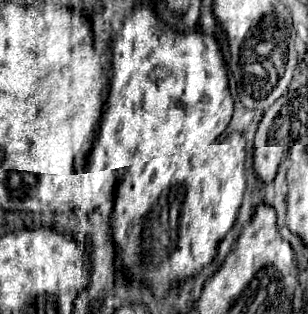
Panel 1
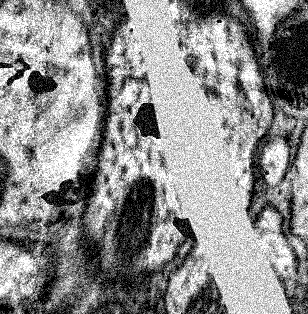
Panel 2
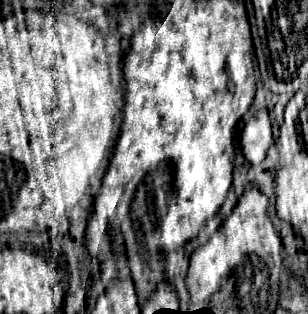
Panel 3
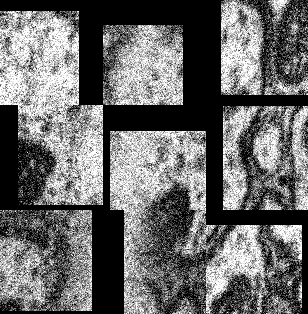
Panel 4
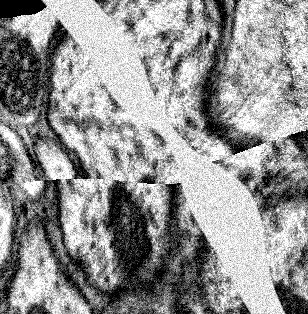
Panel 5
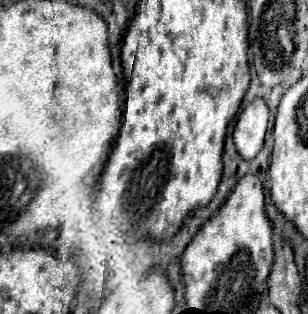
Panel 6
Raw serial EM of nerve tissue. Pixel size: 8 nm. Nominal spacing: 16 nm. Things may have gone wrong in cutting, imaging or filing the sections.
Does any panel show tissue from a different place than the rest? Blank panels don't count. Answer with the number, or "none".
none

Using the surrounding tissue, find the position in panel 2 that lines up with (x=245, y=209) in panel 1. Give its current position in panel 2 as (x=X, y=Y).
(x=253, y=211)

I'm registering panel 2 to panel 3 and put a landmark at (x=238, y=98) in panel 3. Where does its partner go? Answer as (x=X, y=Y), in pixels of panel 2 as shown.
(x=257, y=119)

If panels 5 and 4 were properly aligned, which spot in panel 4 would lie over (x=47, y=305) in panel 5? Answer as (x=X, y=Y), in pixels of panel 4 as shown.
(x=228, y=279)

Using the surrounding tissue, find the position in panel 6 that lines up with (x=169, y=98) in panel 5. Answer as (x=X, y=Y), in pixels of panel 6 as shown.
(x=160, y=74)

